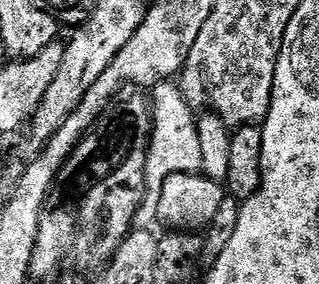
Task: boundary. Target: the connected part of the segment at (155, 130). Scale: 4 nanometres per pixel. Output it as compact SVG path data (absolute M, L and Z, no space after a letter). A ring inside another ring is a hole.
M176 83L158 84L151 92L151 131L149 152L145 155L145 182L159 186L171 174L201 172L203 154L199 151L199 134L194 109L185 101Z

